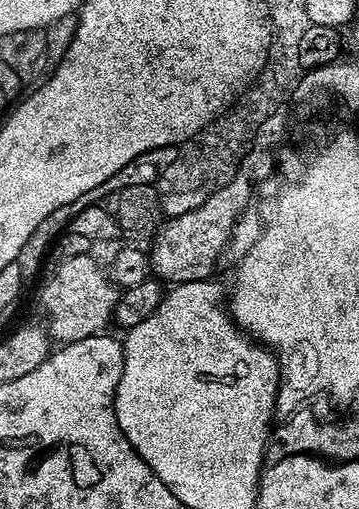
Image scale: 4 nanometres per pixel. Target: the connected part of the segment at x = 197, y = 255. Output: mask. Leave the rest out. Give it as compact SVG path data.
M254 153L252 157L245 162L246 172L240 178L236 178L235 182L223 182L215 188L215 196L205 200L199 208L192 209L191 212L185 212L182 216L177 216L164 221L156 231L157 238L153 242L153 247L148 247L149 265L152 273L162 281L171 284L178 282L197 282L206 281L212 274L221 254L224 252L230 238L233 234L235 226L231 223L231 216L241 208L241 204L245 202L247 194L253 191L254 186L251 178L255 176L265 175L265 170L269 170L268 163L270 157L266 153Z

